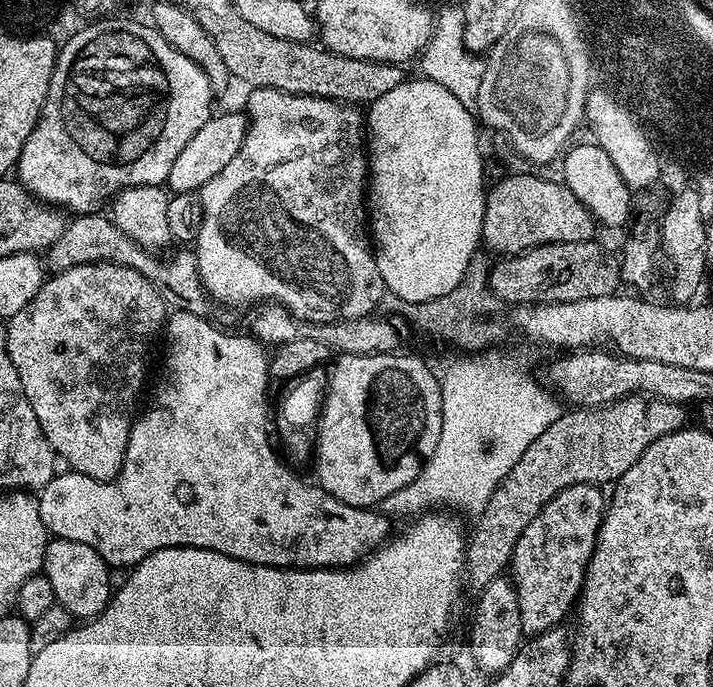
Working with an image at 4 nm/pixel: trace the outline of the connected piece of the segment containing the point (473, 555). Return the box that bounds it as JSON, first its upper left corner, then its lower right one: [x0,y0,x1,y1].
[463,396,685,594]

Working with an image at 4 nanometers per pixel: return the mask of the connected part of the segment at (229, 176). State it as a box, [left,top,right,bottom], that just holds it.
[194,88,386,324]

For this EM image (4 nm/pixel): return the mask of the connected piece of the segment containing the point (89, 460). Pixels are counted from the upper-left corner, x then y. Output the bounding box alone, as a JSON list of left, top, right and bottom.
[6,264,166,482]

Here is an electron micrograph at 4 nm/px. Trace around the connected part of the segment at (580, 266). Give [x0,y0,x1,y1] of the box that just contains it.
[488,239,622,306]

